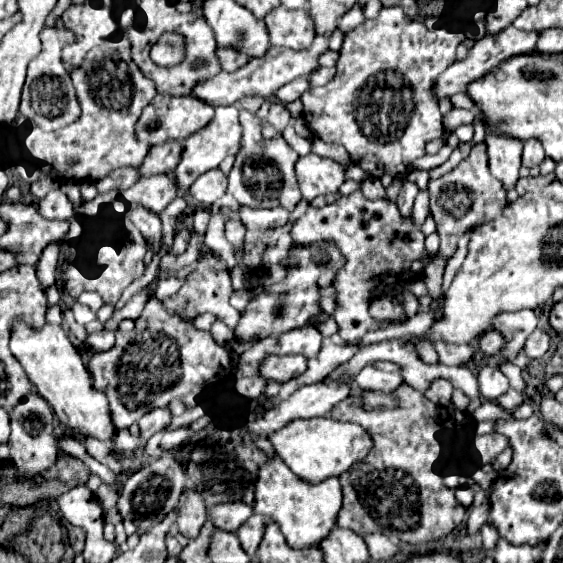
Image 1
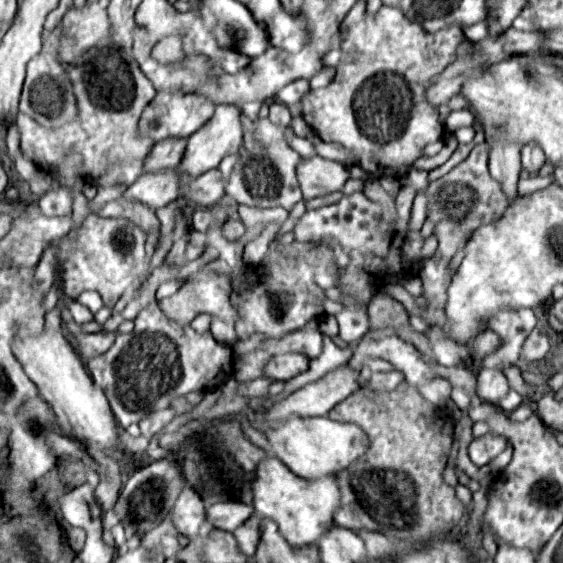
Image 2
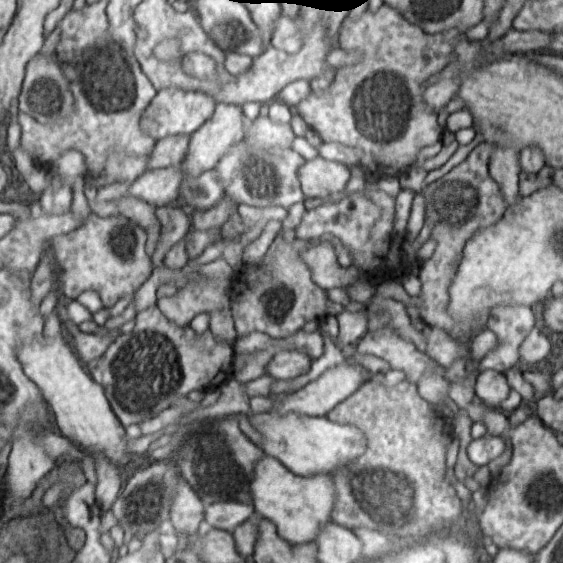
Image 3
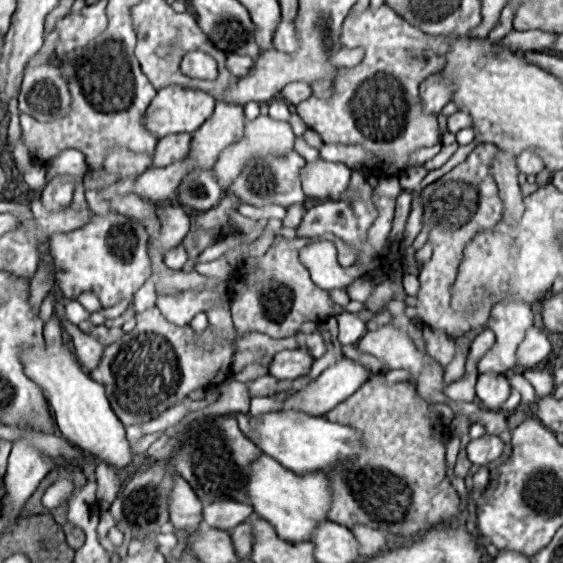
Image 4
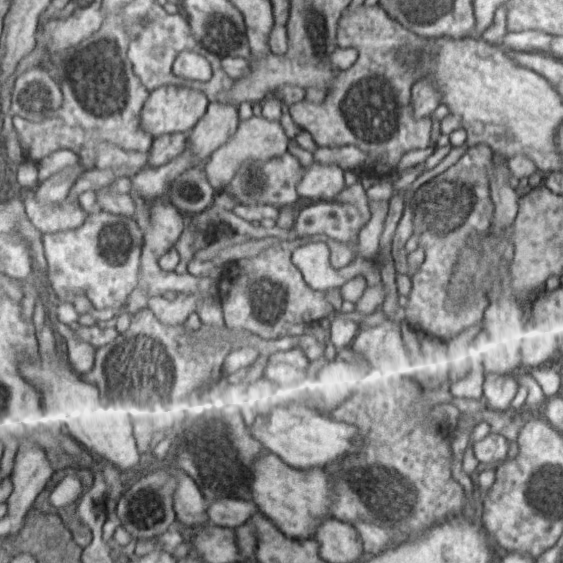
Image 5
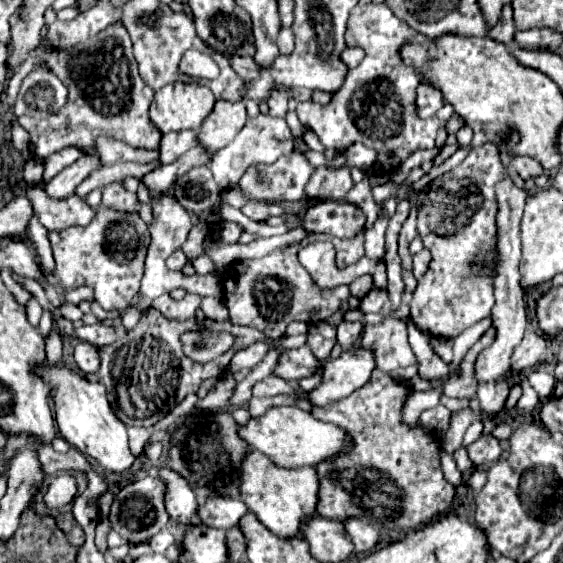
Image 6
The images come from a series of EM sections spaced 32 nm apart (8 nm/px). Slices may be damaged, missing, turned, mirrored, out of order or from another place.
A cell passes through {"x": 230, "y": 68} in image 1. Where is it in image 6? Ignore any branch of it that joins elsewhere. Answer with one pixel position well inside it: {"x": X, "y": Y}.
{"x": 246, "y": 68}

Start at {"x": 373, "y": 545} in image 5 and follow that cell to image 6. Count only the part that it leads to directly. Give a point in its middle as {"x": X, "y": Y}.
{"x": 365, "y": 539}

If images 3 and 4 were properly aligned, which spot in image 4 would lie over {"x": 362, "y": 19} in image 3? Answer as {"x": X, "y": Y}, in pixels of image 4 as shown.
{"x": 362, "y": 19}

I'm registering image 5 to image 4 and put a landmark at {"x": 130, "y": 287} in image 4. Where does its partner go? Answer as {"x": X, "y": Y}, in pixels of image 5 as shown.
{"x": 123, "y": 288}

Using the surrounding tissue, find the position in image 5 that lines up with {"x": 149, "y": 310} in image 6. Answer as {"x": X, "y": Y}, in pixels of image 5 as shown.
{"x": 142, "y": 311}

